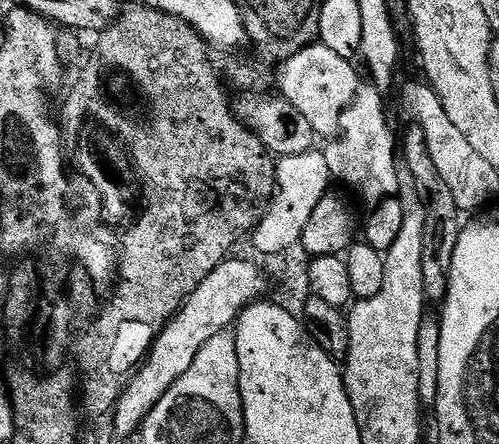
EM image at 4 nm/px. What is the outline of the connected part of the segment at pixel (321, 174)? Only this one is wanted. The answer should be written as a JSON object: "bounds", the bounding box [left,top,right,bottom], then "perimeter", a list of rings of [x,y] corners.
{"bounds":[250,149,330,256],"perimeter":[[[313,149],[297,155],[285,155],[274,167],[274,190],[267,204],[268,212],[259,216],[258,222],[251,232],[250,238],[254,246],[260,250],[261,256],[282,253],[295,243],[301,242],[303,229],[310,213],[318,201],[329,190],[330,176],[324,161],[323,150]]]}

